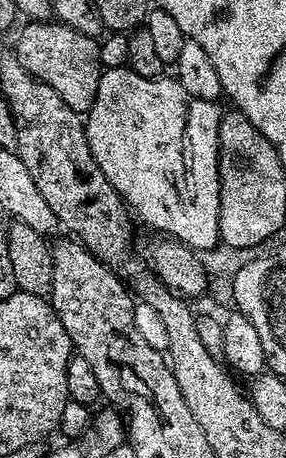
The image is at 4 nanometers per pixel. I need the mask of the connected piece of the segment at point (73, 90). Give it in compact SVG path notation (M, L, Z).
M31 21L18 30L20 41L17 56L21 67L29 71L41 83L53 87L71 110L86 114L97 99L97 87L101 66L99 63L99 41L68 25L46 21Z

